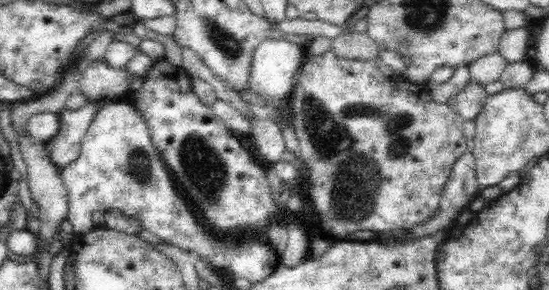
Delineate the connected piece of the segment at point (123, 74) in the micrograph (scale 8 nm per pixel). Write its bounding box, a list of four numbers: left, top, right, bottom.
[79,59,136,102]

